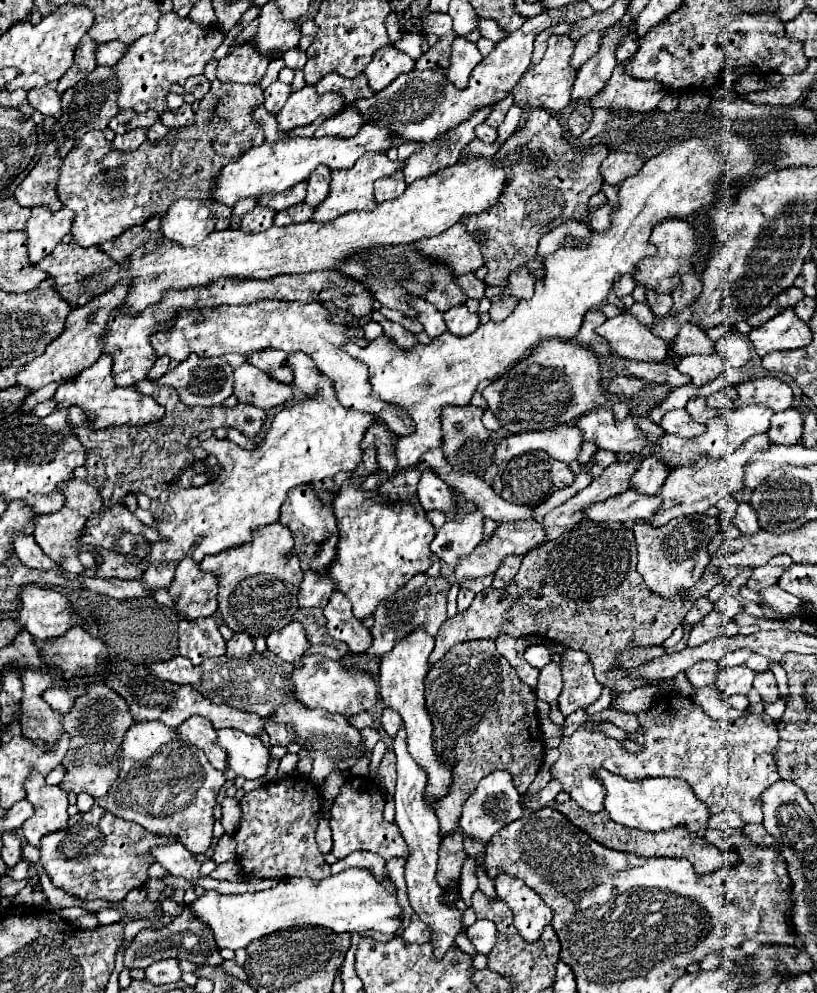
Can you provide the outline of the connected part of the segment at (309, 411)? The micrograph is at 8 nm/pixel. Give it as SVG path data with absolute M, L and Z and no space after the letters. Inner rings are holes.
M322 376L320 394L278 412L270 432L256 450L244 450L230 440L218 438L202 442L202 448L218 458L222 472L216 482L200 488L178 488L168 494L168 512L156 520L156 530L166 536L166 542L152 544L150 556L138 558L134 554L136 546L144 544L140 536L122 534L116 544L124 556L142 570L146 570L152 562L180 560L190 550L200 562L208 554L244 544L252 540L252 530L268 526L280 518L280 506L284 504L290 488L332 478L338 472L354 472L362 458L360 442L374 422L376 418L370 414L344 410L336 400L330 378Z

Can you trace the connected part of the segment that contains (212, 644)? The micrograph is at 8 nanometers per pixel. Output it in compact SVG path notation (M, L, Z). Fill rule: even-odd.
M214 618L200 620L180 620L180 656L188 658L194 666L210 656L222 656L226 652L226 642L218 632L218 622Z

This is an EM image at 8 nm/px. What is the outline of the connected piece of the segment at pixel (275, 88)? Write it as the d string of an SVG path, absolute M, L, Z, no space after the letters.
M274 82L270 84L266 90L264 90L264 108L270 112L270 114L276 114L280 112L280 108L286 104L288 96L292 94L292 88L288 84L282 84L282 82Z

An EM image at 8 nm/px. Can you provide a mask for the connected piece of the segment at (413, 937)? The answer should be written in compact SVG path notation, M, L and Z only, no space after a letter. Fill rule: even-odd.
M412 916L412 922L410 922L410 926L404 930L404 934L402 934L402 938L406 940L406 942L410 942L410 944L424 944L424 942L430 942L430 934L432 932L428 932L428 924L424 924L420 918L416 918L416 916Z

